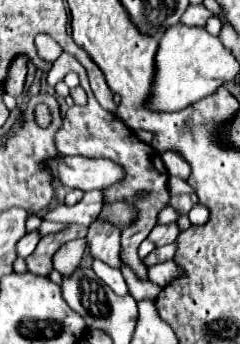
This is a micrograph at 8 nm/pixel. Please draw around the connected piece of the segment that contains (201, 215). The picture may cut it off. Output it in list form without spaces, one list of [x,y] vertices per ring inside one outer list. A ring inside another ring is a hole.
[[[195,204],[191,210],[189,210],[189,220],[191,224],[207,224],[207,218],[209,218],[209,210],[205,208],[205,204]]]

